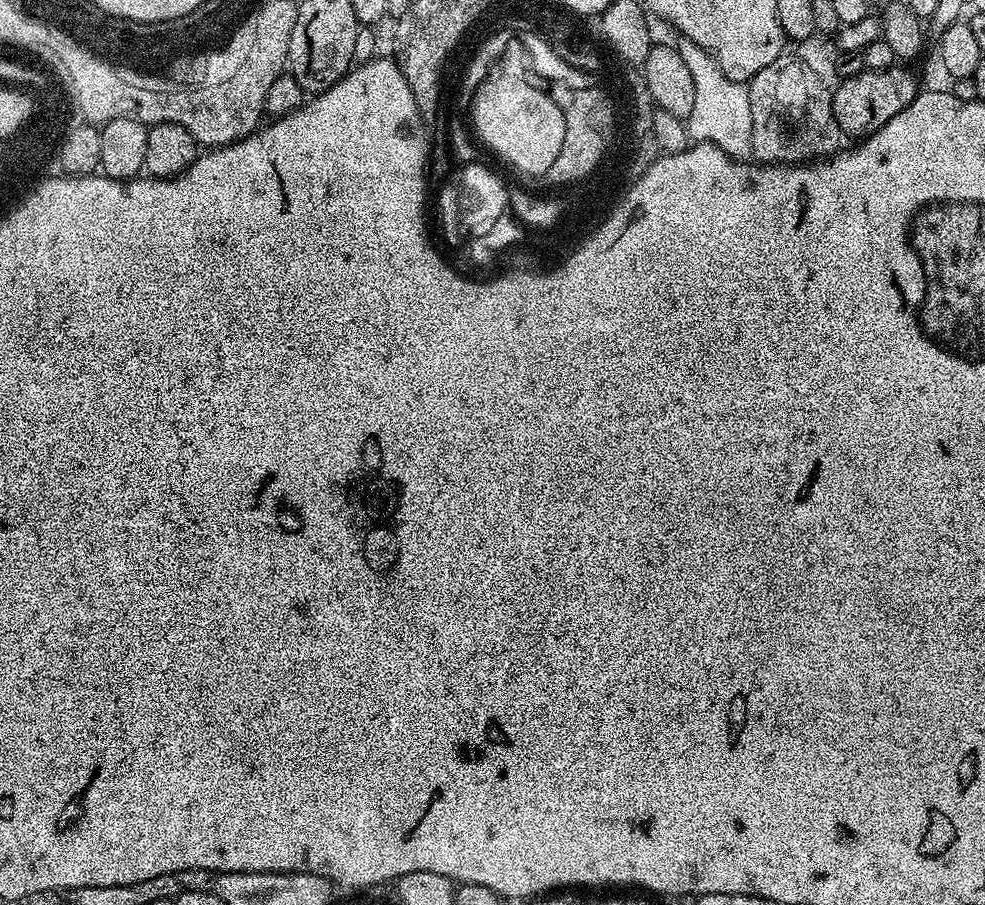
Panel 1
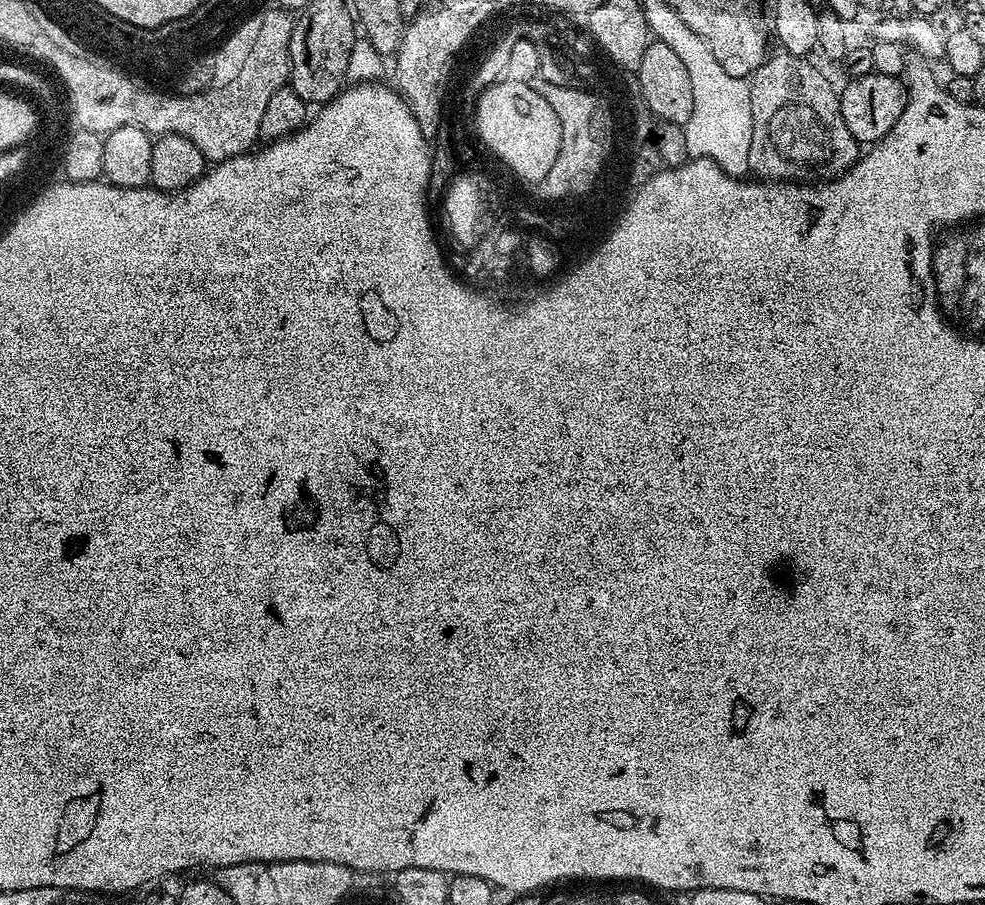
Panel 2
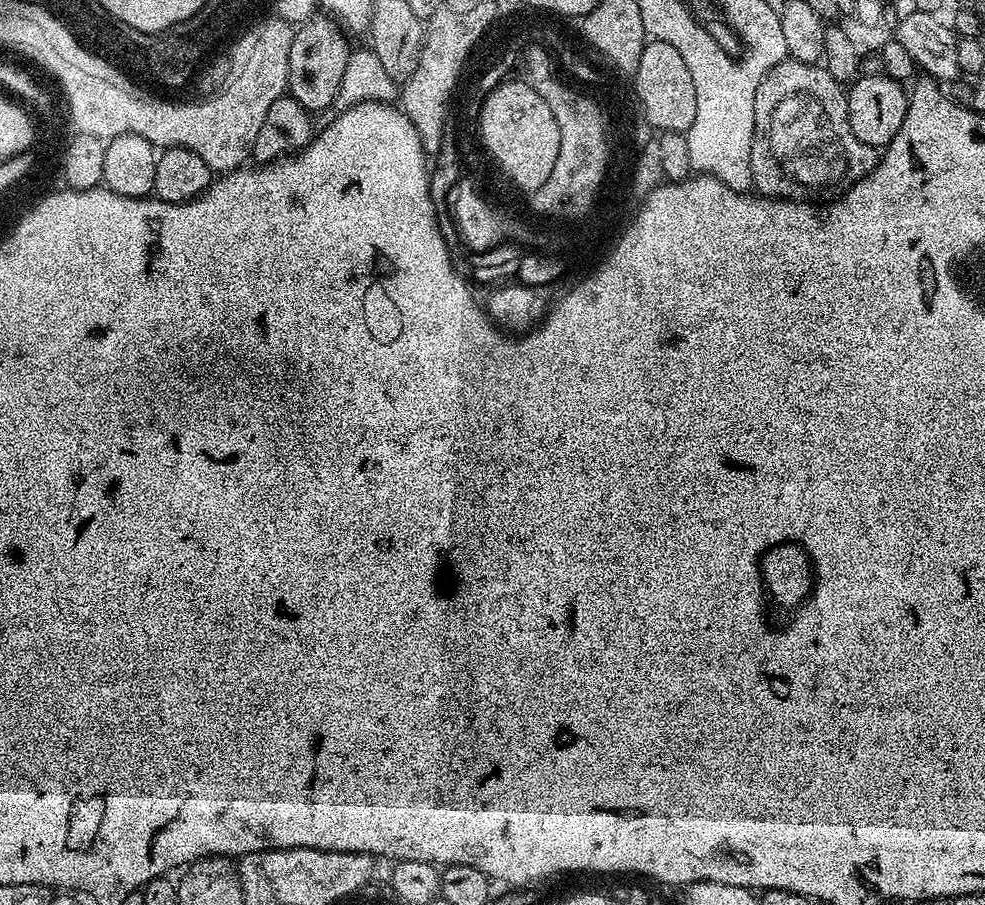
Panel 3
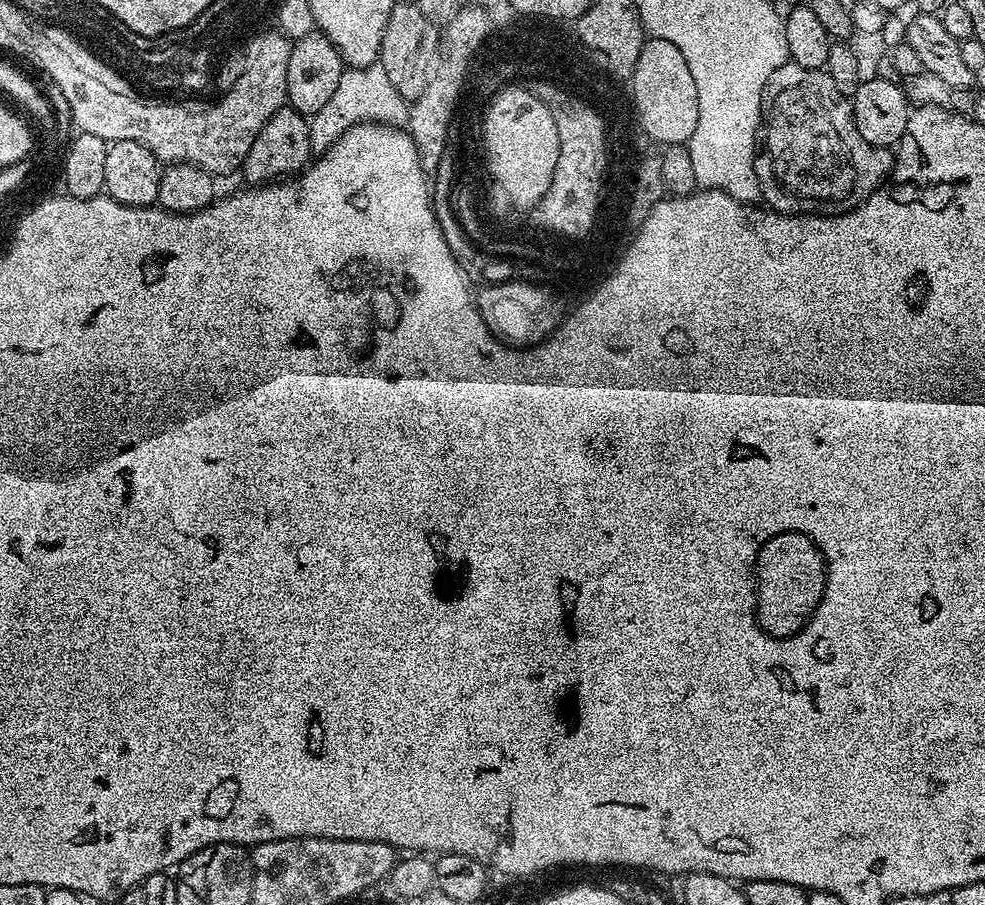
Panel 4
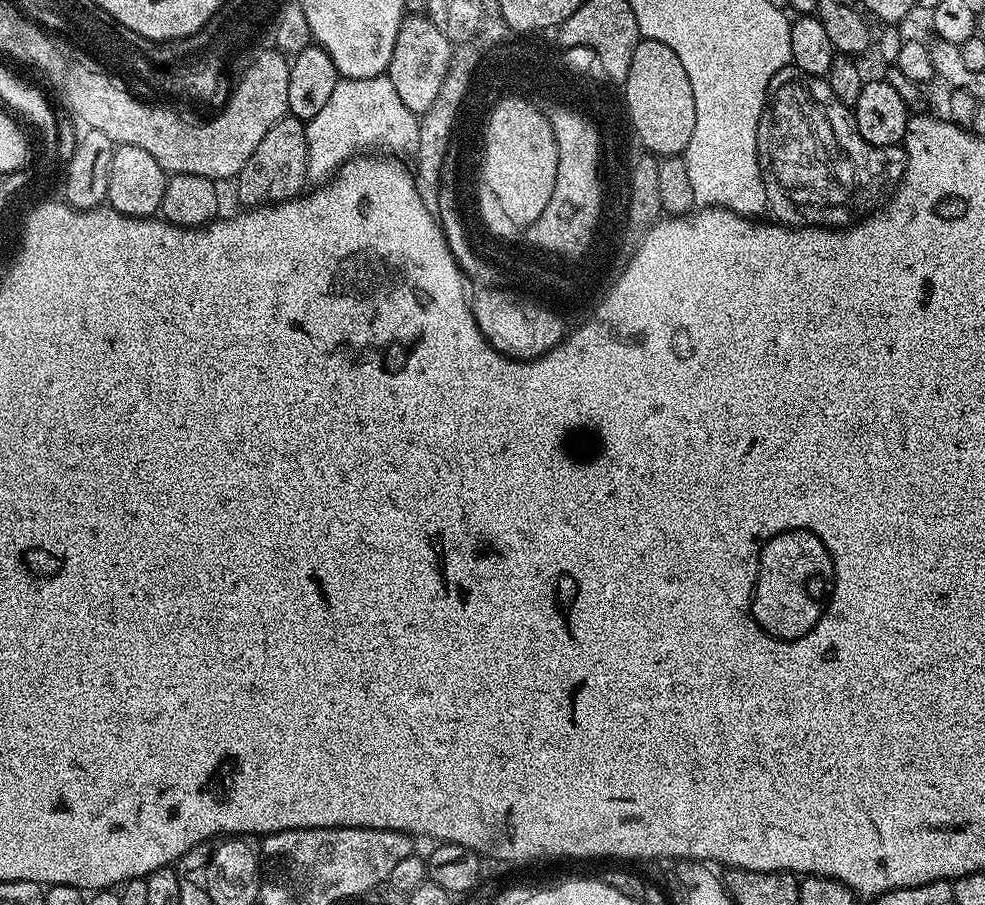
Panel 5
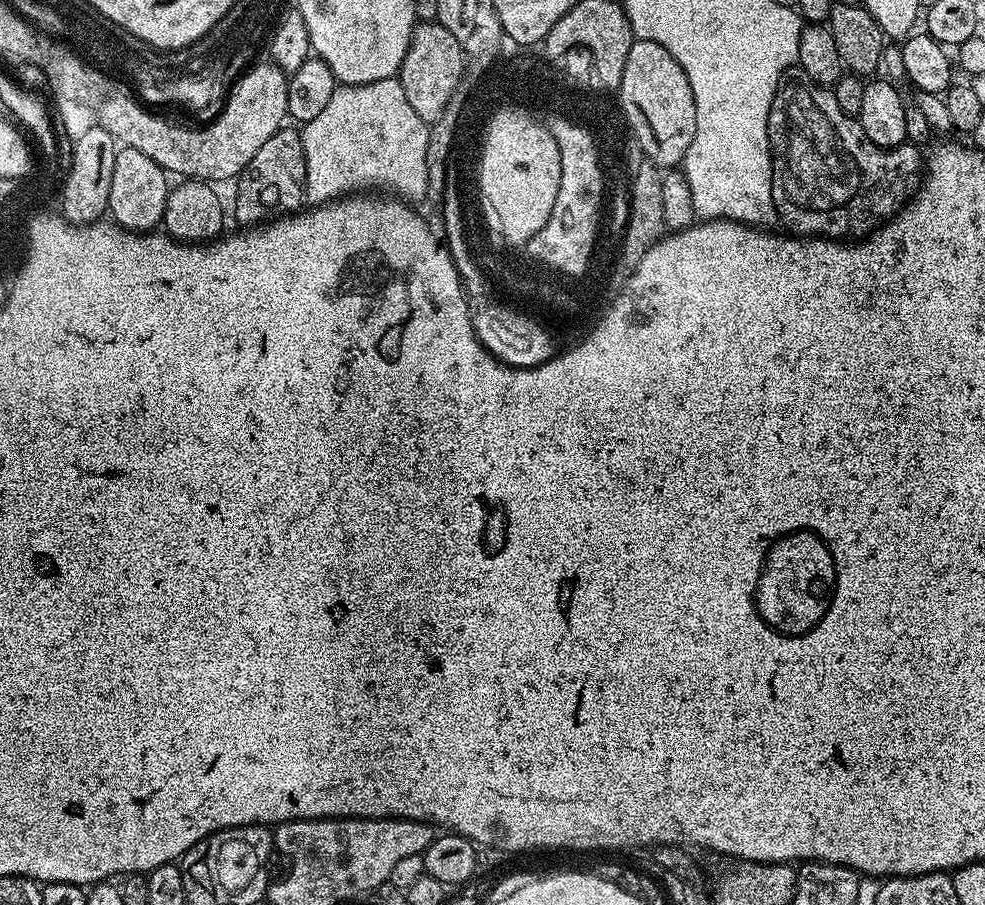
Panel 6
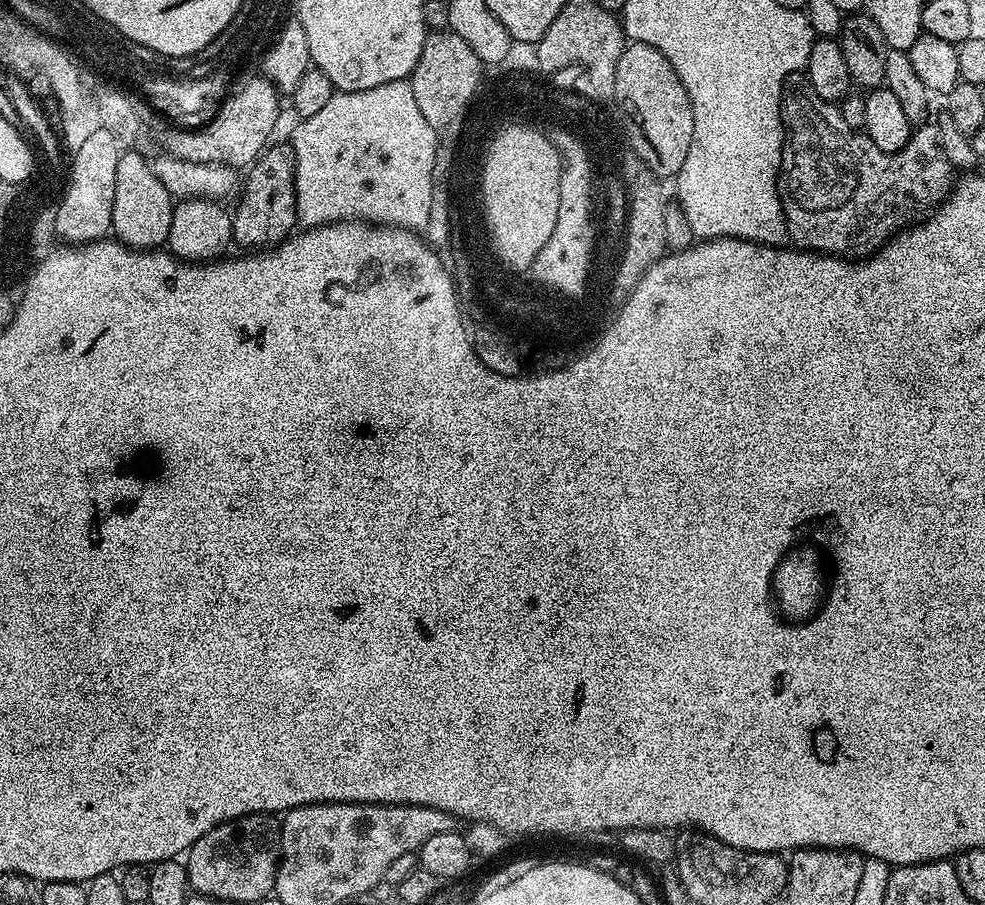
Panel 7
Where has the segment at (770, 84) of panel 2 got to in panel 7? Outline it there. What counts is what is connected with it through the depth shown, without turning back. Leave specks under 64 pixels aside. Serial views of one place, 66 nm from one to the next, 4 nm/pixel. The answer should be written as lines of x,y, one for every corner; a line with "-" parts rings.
807,82
796,84
793,88
791,85
785,91
780,117
784,123
780,201
784,221
788,224
788,240
801,250
841,258
867,258
881,244
888,243
897,232
909,227
910,221
916,218
911,216
918,215
923,208
935,209
949,191
954,169
942,150
940,129
935,123
919,125
902,150
883,152
874,146
874,142
870,142
863,131
846,126
839,107
819,96
814,86

